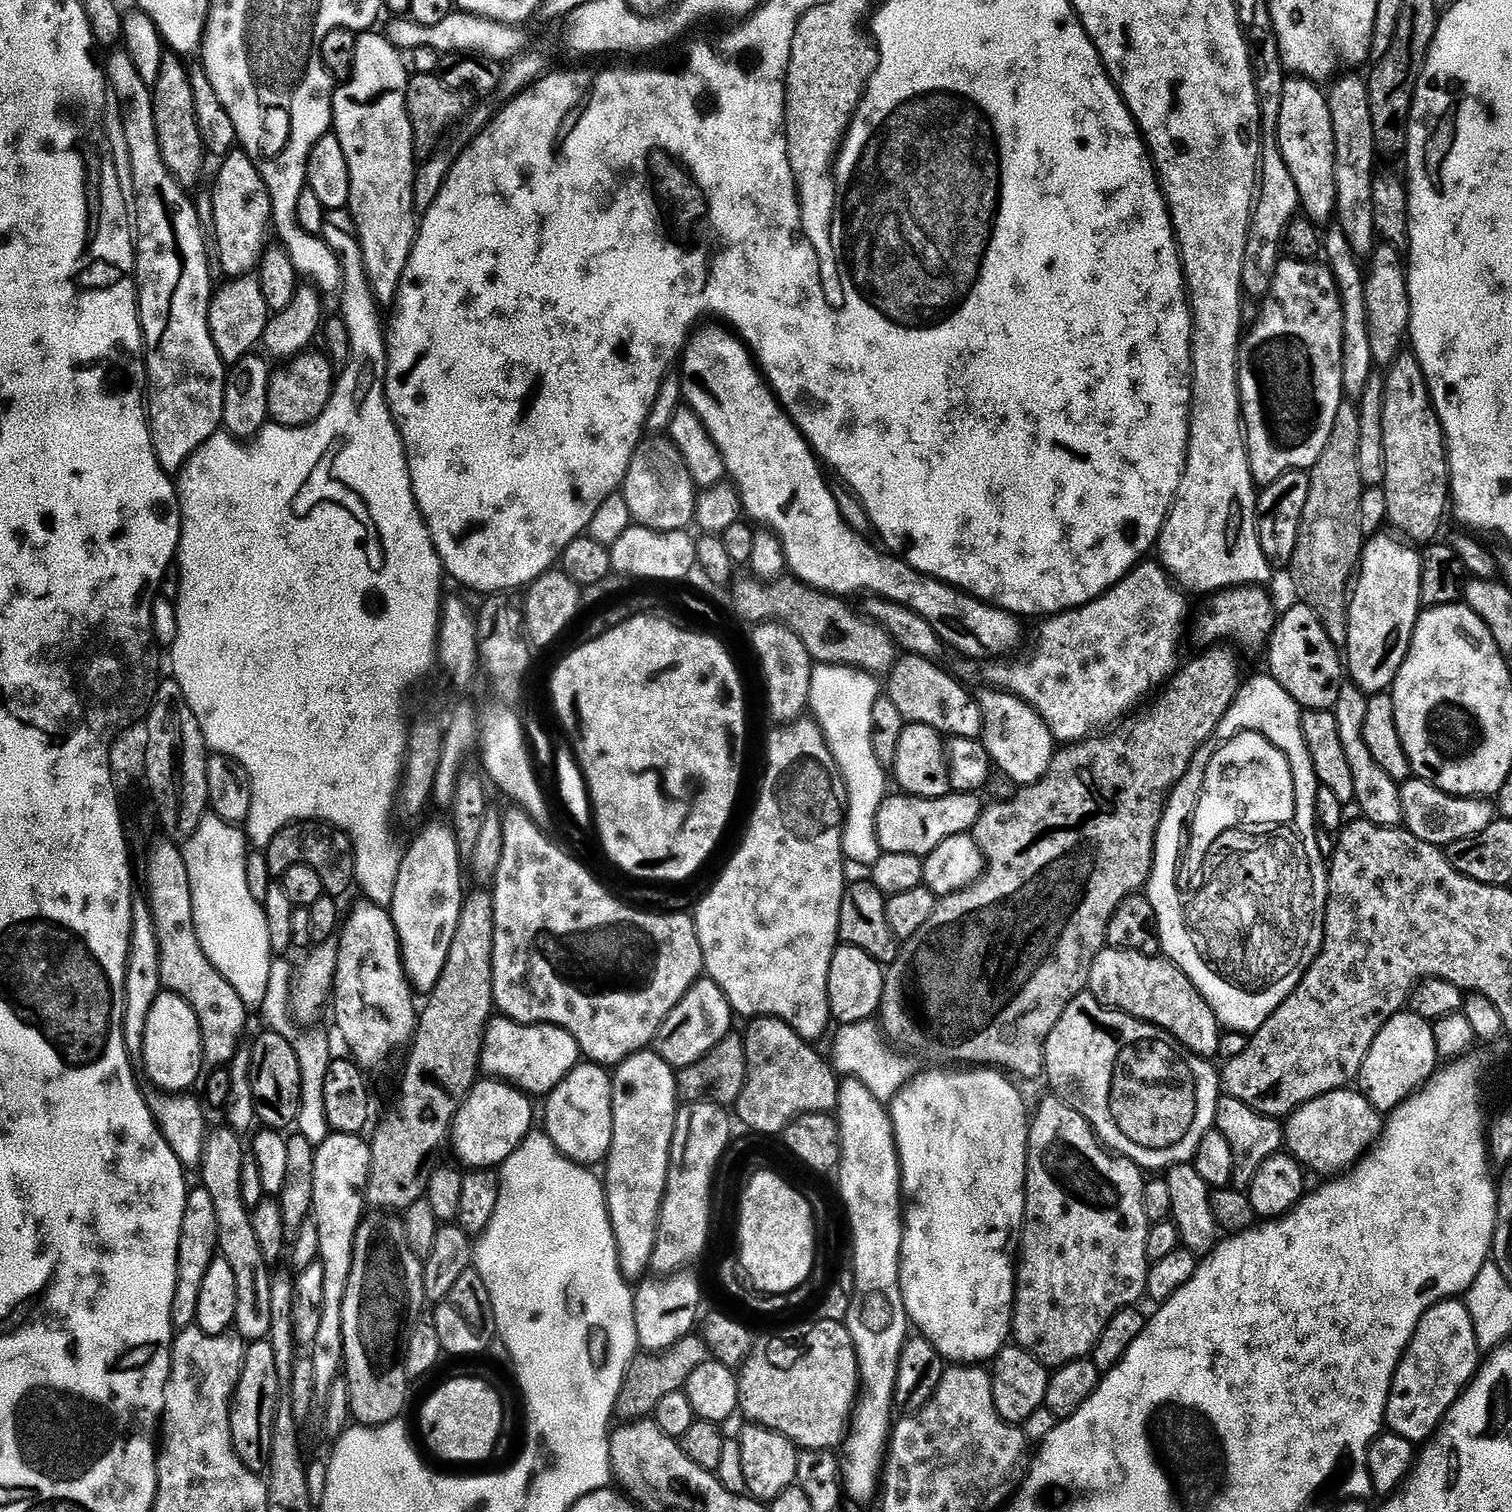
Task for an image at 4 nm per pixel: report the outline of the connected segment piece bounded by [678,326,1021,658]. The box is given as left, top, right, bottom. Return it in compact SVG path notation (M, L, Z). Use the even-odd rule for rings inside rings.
M701 327L693 331L682 353L678 369L680 368L683 403L701 420L702 426L709 432L710 438L721 452L725 473L730 477L740 498L743 515L749 516L749 521L757 520L760 526L770 530L780 540L787 567L790 572L792 570L791 575L800 583L829 594L872 592L868 594L906 606L914 610L914 614L930 622L941 645L948 647L949 644L954 651L961 652L964 656L1000 658L1011 653L1008 651L1020 640L1021 624L1011 612L1004 612L993 604L985 604L983 600L975 600L973 596L953 588L951 584L944 584L941 580L933 580L931 576L915 572L905 560L885 554L879 547L871 548L859 536L861 533L855 527L842 520L833 489L828 488L823 474L820 473L821 465L817 457L808 447L804 435L788 417L788 413L780 407L780 402L769 388L768 381L754 363L752 353L748 351L744 341L727 327L716 327L720 328Z

